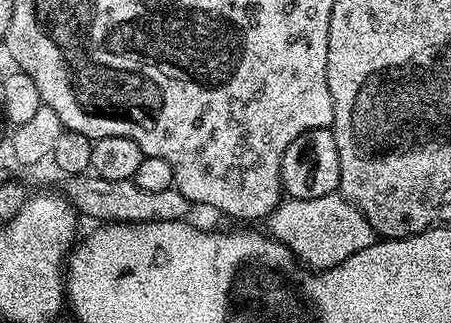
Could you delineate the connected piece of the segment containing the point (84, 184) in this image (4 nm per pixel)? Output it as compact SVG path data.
M94 174L72 176L66 181L67 201L80 217L92 216L95 222L114 222L117 224L144 224L145 222L173 222L187 220L187 211L193 208L191 201L177 189L150 191L141 190L134 180L109 182Z

